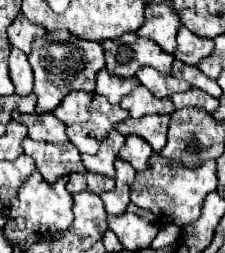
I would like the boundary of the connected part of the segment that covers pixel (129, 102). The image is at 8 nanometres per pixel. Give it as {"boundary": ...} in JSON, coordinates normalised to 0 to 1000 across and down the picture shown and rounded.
{"boundary":[[[618,336],[609,360],[556,375],[538,391],[538,423],[564,431],[582,447],[582,462],[644,462],[644,455],[760,455],[778,439],[778,415],[760,407],[760,391],[698,391],[662,368],[662,352],[644,352],[636,336]]]}

